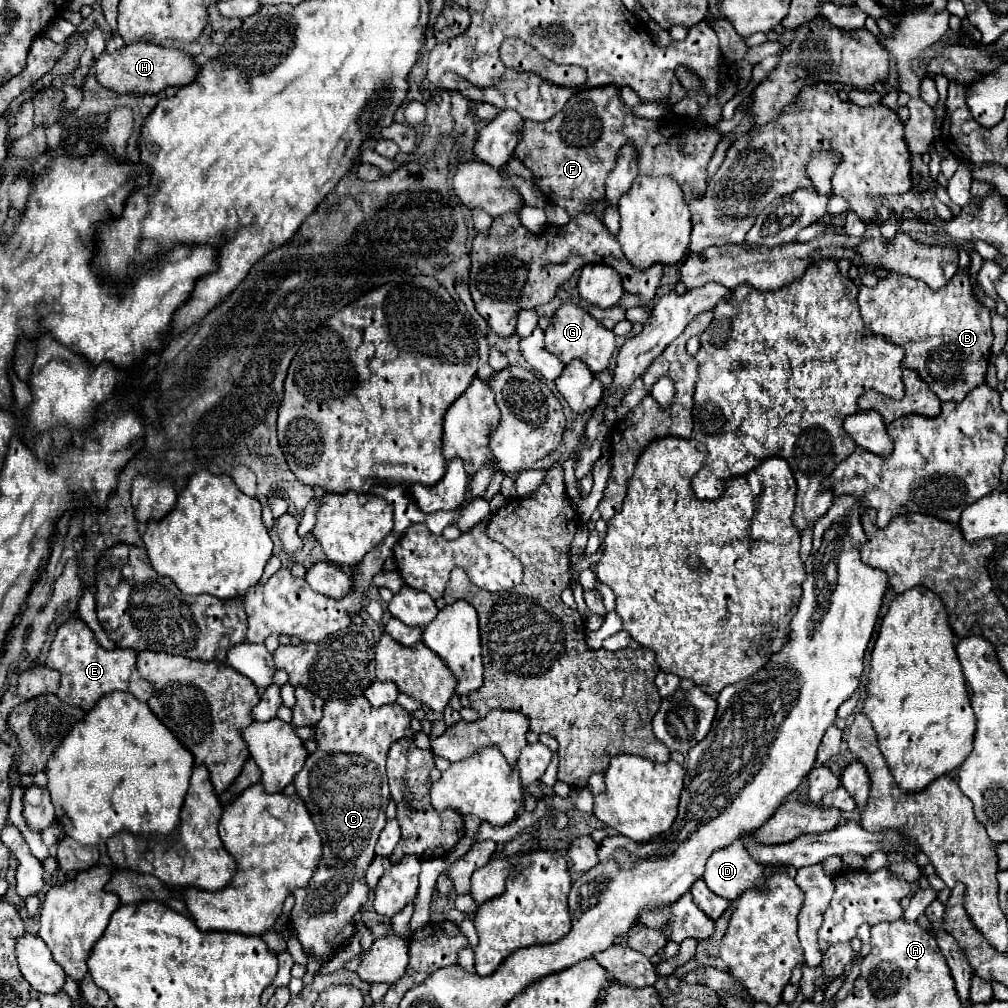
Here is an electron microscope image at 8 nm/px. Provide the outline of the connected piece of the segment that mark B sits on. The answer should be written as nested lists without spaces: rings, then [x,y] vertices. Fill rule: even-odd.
[[[957,272],[957,276],[943,288],[931,290],[925,282],[899,276],[899,274],[887,274],[879,280],[875,288],[861,286],[859,288],[859,306],[861,306],[861,318],[867,326],[867,330],[875,336],[883,336],[887,342],[901,346],[905,350],[905,358],[901,362],[903,368],[915,370],[919,378],[933,390],[941,402],[961,400],[971,388],[977,388],[985,382],[985,374],[989,368],[989,348],[993,344],[993,332],[991,332],[991,314],[985,306],[977,304],[971,296],[971,284],[967,272]]]

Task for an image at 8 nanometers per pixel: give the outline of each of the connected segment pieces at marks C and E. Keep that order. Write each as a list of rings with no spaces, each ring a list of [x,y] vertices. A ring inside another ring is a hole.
[[[363,696],[351,700],[327,700],[323,706],[323,718],[313,726],[317,752],[309,754],[303,770],[295,776],[295,792],[305,802],[311,818],[319,830],[323,844],[323,856],[319,858],[319,866],[309,882],[299,890],[293,890],[295,908],[291,912],[293,928],[297,932],[299,942],[303,944],[303,952],[307,956],[317,956],[329,960],[327,956],[335,954],[345,942],[349,942],[355,934],[353,916],[361,910],[361,906],[369,898],[369,886],[363,882],[363,874],[375,856],[375,842],[387,822],[385,810],[389,804],[389,784],[385,772],[387,750],[393,742],[401,738],[413,738],[411,730],[411,714],[403,710],[399,704],[387,704],[381,708],[373,708]]]
[[[71,616],[63,626],[59,626],[53,642],[51,642],[51,650],[47,656],[47,668],[61,672],[61,686],[57,690],[57,696],[71,704],[71,706],[79,706],[85,712],[91,710],[95,706],[95,702],[111,692],[111,690],[123,690],[123,692],[131,692],[137,700],[147,702],[153,694],[153,684],[145,678],[139,680],[137,668],[135,668],[135,650],[103,650],[97,642],[93,632],[89,630],[89,626]]]

